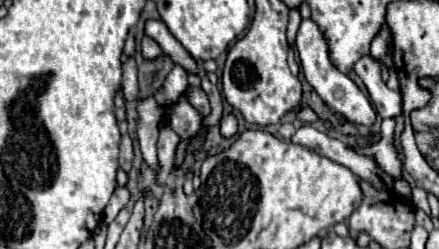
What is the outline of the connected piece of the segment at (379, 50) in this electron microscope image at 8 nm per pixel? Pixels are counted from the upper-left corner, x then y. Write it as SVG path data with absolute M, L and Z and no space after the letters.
M384 25L378 33L378 37L374 39L372 47L370 47L370 57L380 61L382 65L386 65L386 69L392 69L392 57L388 55L388 43L390 43L390 31Z

